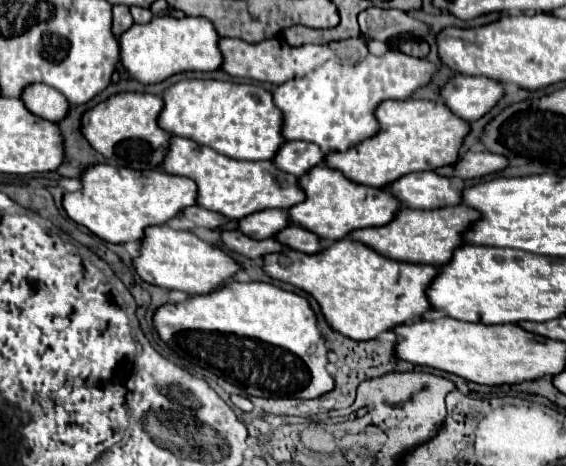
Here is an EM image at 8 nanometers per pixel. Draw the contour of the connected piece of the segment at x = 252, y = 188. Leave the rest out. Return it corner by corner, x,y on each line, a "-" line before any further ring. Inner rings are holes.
179,136
169,140
167,156
159,168
173,176
191,178
197,184
197,206
219,212
231,220
239,220
265,208
287,210
297,204
297,200
301,200
301,192
297,192
297,176
281,174
271,162
243,162
227,158
207,146
-
279,178
285,180
285,186
279,182

